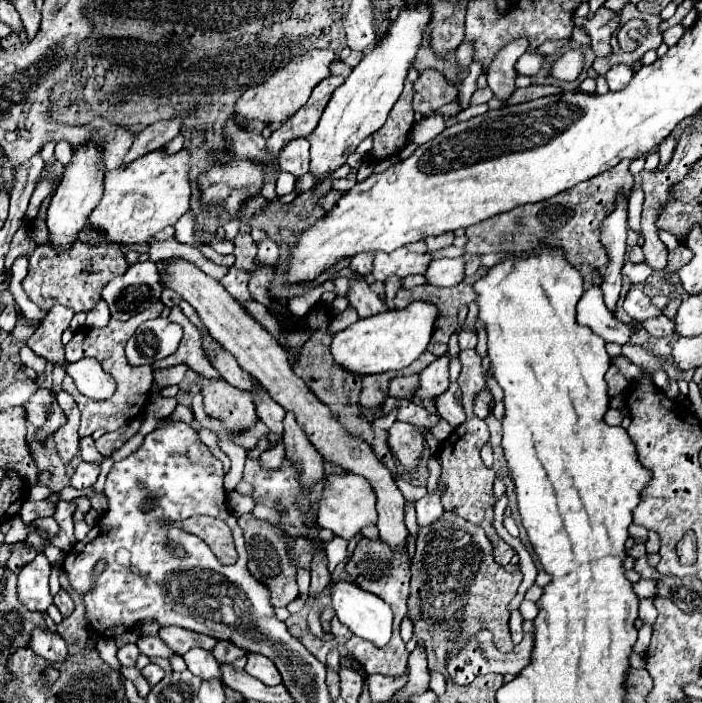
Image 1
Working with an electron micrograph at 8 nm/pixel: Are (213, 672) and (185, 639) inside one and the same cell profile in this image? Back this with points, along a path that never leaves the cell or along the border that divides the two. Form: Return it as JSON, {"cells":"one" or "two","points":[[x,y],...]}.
{"cells":"two","points":[[183,657],[189,650],[192,650],[196,647],[202,648],[203,650],[211,651]]}

